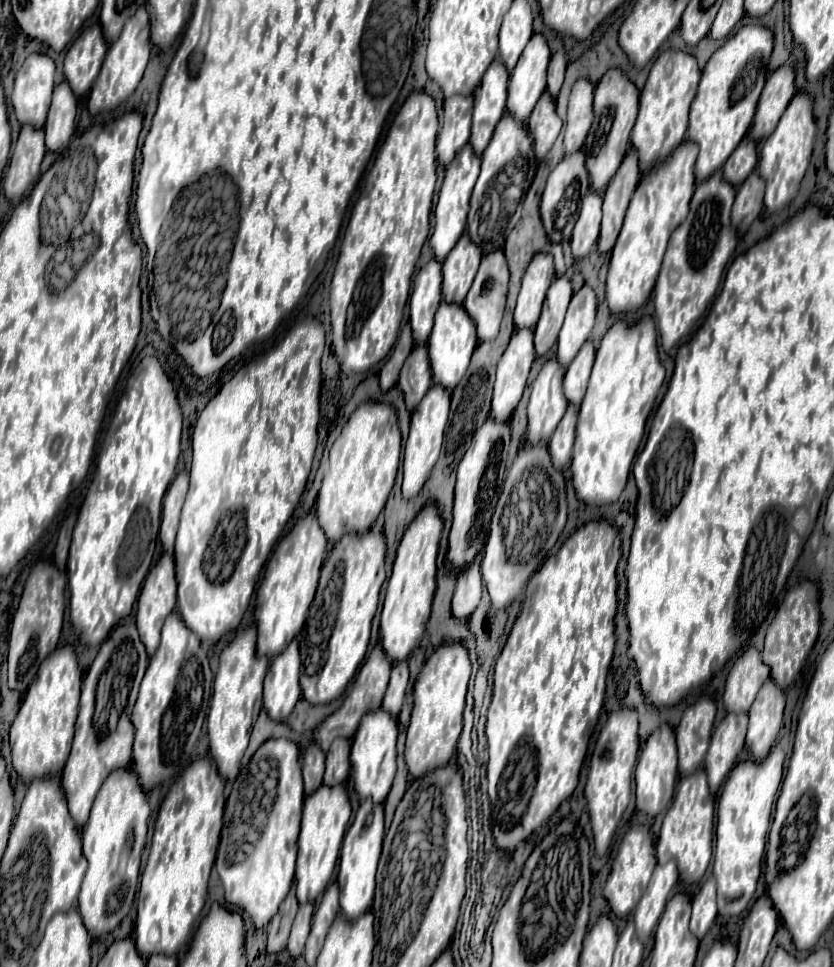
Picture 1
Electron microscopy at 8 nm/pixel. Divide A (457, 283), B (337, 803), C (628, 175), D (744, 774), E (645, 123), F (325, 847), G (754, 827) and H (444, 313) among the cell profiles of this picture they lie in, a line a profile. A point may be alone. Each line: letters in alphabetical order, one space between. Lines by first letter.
A
B F
C
D G
E
H

